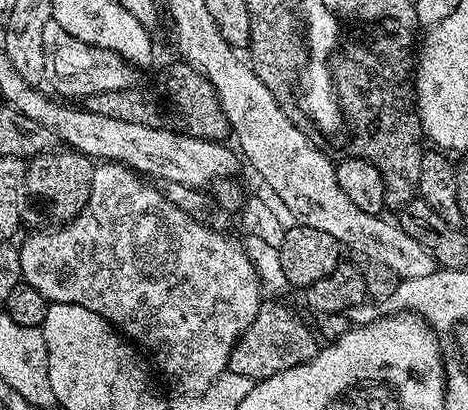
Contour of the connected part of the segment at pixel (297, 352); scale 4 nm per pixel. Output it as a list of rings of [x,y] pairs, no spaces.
[[[263,301],[256,312],[256,320],[248,324],[248,328],[236,340],[236,344],[230,353],[230,365],[228,370],[232,373],[239,373],[240,376],[248,376],[255,380],[271,378],[273,374],[284,372],[293,366],[304,364],[318,355],[320,342],[314,339],[314,334],[289,310],[286,306],[281,306],[278,302]]]

